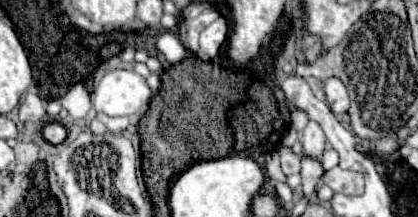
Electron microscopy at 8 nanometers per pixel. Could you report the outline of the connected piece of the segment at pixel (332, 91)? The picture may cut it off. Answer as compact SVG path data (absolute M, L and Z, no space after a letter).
M339 78L325 80L325 96L327 96L327 104L335 116L341 116L349 110L349 94L347 94L345 84Z

